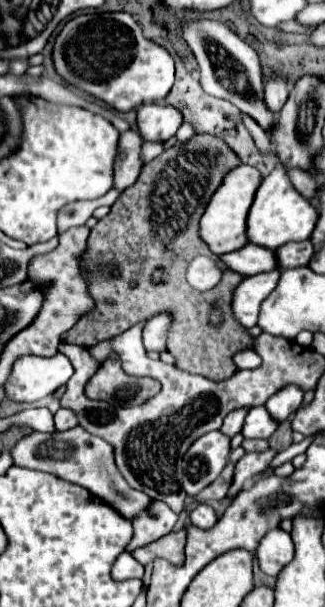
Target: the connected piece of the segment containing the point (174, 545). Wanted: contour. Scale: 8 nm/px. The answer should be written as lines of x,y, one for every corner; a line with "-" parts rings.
179,530
179,532
169,532
167,536
133,550
133,558
141,564
153,562
155,558
165,558
171,564
181,566
185,562
183,550
185,550
185,530

